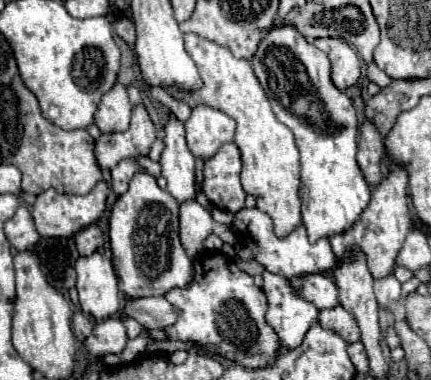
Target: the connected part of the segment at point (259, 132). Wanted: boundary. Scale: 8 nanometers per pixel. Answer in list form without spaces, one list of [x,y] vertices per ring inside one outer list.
[[[184,34],[184,44],[186,52],[198,66],[204,86],[188,94],[182,94],[174,88],[170,88],[168,92],[174,98],[186,102],[190,108],[198,104],[210,104],[212,108],[218,108],[236,120],[238,128],[234,142],[242,154],[242,186],[246,194],[256,198],[256,208],[272,218],[274,234],[278,238],[288,236],[294,228],[302,224],[300,196],[298,196],[300,162],[292,130],[274,116],[266,92],[262,90],[248,60],[240,60],[226,46],[214,44],[212,40],[194,34]]]

